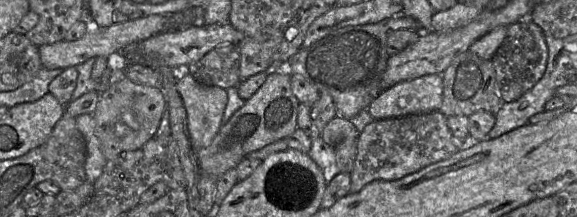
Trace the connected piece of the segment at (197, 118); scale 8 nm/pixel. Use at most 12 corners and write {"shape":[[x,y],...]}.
{"shape":[[180,72],[176,87],[197,153],[223,124],[227,92]]}

